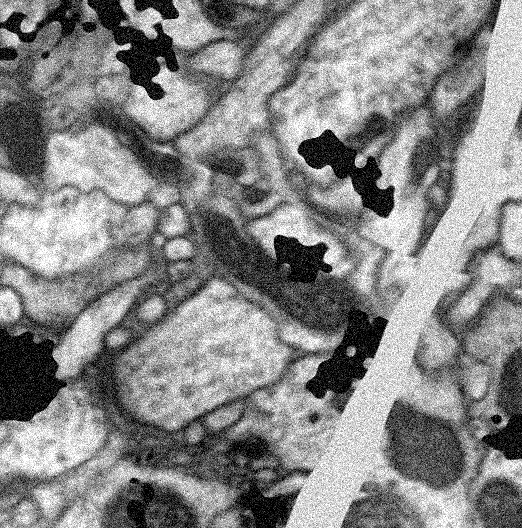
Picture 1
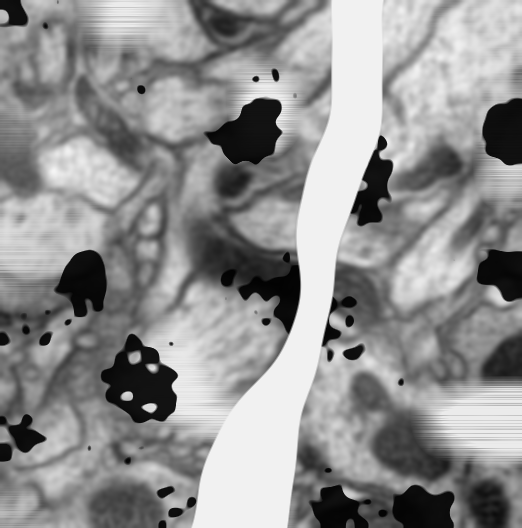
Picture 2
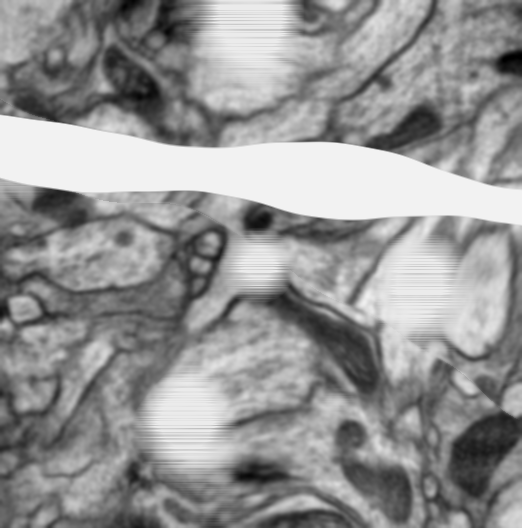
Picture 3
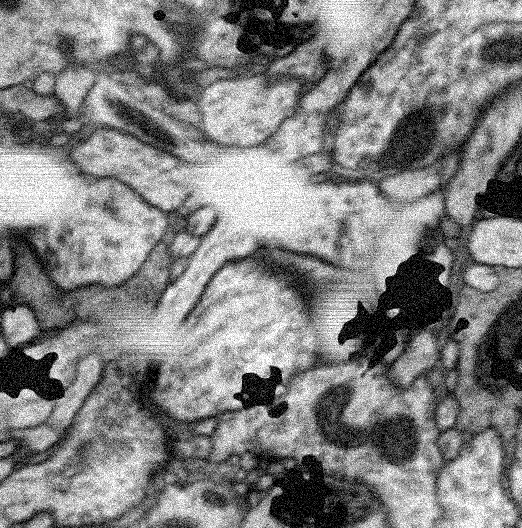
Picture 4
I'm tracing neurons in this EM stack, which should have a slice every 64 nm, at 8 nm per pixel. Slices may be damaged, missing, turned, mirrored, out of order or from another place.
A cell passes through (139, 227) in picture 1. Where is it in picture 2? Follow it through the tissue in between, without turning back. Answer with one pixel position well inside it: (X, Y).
(129, 212)

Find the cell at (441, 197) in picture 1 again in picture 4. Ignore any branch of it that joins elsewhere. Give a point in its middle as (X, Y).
(448, 226)

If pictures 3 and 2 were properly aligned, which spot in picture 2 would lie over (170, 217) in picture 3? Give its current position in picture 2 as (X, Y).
(116, 196)

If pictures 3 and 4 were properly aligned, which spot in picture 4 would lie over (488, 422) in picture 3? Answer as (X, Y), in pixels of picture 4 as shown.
(512, 312)

